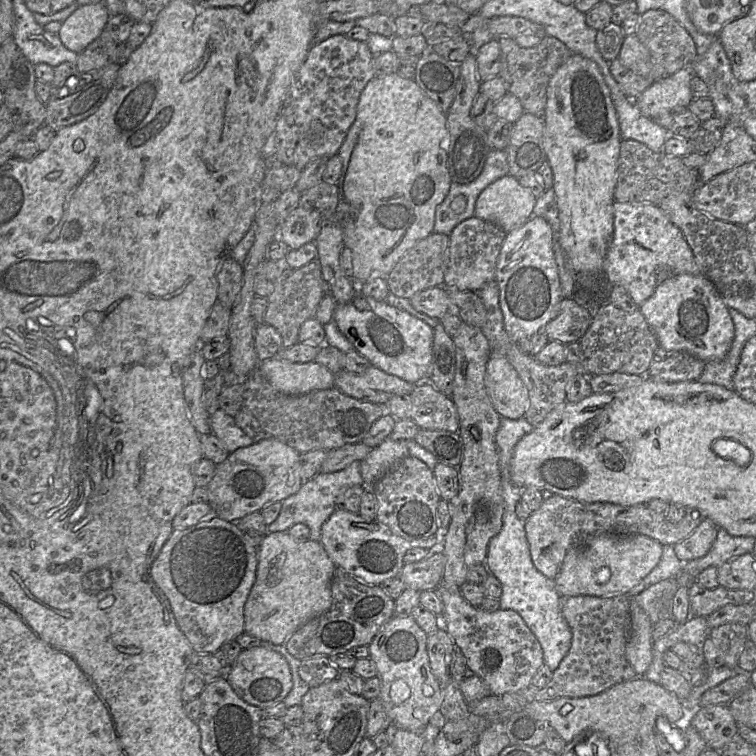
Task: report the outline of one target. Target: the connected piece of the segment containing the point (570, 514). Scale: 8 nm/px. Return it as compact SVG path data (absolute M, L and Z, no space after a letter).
M553 494L545 499L540 508L532 512L525 521L526 538L531 559L536 569L549 579L558 575L567 552L574 546L581 546L593 537L610 533L617 536L642 534L662 545L675 545L687 538L705 519L696 508L686 508L686 515L677 523L657 516L647 504L623 506L608 502L580 502Z

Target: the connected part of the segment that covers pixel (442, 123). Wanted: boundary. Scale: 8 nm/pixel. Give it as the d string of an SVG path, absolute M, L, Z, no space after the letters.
M398 72L385 76L375 76L361 92L356 119L337 153L342 160L342 172L337 182L338 205L334 214L343 231L344 245L353 253L352 280L357 285L365 283L372 277L382 276L386 278L408 250L418 241L433 233L436 207L444 200L452 183L447 160L447 136L446 114L420 89L414 79L404 78Z

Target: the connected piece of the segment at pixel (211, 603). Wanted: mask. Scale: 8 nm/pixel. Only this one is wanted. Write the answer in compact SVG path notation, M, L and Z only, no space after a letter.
M210 515L209 517L202 519L196 525L185 529L174 529L161 550L157 554L156 558L150 567L150 577L155 585L166 596L170 608L174 614L176 622L189 641L194 653L207 653L212 654L220 650L224 644L236 640L240 635L245 633L244 631L244 606L249 596L249 593L253 587L256 579L257 572L257 547L254 547L250 541L246 538L245 532L242 531L237 522L229 522L223 520L217 515Z

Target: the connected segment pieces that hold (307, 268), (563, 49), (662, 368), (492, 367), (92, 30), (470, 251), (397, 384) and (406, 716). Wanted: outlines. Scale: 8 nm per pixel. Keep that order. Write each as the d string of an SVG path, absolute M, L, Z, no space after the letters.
M317 260L300 268L284 267L275 281L273 292L267 297L264 323L273 326L281 335L283 347L289 348L299 342L301 325L315 317L319 303L327 294L330 294L329 285L322 277Z
M545 35L542 41L532 48L520 47L513 38L501 37L500 62L501 69L498 76L503 80L507 92L516 96L525 113L544 117L548 83L556 70L573 54L559 39Z
M659 346L648 376L666 383L697 381L706 362L685 351L667 350Z
M491 351L485 372L488 396L502 418L524 417L529 405L527 389L508 359Z
M104 2L81 5L62 22L58 36L67 49L79 54L99 37L109 18Z
M475 215L456 225L449 234L443 286L479 292L483 286L494 280L497 258L506 234L497 224Z
M370 365L362 372L338 372L334 387L357 400L385 405L393 396L410 395L416 384Z
M394 615L368 645L369 658L377 669L376 676L381 680L378 698L382 701L392 724L417 734L422 734L442 704L442 688L429 663L427 636L411 615Z

